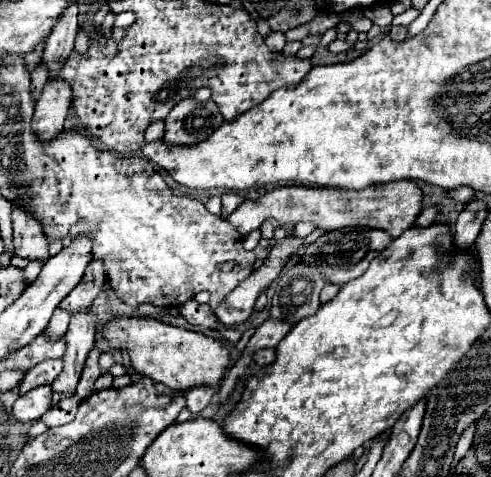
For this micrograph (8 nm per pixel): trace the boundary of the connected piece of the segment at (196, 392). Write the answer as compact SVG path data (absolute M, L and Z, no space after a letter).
M189 388L189 390L185 390L183 396L187 402L187 410L193 414L199 414L211 402L213 394L215 394L215 388Z

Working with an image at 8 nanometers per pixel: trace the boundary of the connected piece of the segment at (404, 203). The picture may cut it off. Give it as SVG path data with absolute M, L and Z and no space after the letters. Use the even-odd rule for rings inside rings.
M399 180L383 186L367 186L363 190L341 188L309 188L309 186L281 186L269 190L259 200L245 200L233 214L231 224L237 230L259 228L265 220L275 220L279 226L293 226L297 222L313 222L321 230L339 230L347 226L365 226L389 232L393 238L411 228L423 208L423 192L417 182ZM249 224L249 228L247 228Z

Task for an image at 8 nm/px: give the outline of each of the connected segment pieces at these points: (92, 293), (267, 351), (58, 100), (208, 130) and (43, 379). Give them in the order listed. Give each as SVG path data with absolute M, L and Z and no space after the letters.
M95 258L87 266L83 280L73 288L73 292L67 298L63 298L63 304L59 304L59 306L69 310L71 314L91 306L93 298L103 290L105 282L107 282L107 274L103 270L103 258Z
M263 348L263 350L259 350L259 352L255 354L255 362L257 362L259 366L269 366L269 364L273 364L273 362L275 362L275 348Z
M55 78L43 88L43 94L35 104L35 114L31 120L31 128L39 140L49 142L63 132L63 122L67 118L69 106L71 88L67 88L61 78Z
M181 100L165 120L167 146L195 146L211 136L223 124L223 116L213 100Z
M57 358L57 360L45 360L45 362L33 366L25 374L25 378L23 378L21 386L19 386L19 394L23 396L23 394L27 394L29 390L33 390L37 386L51 384L61 374L61 370L63 370L63 360L61 358Z

